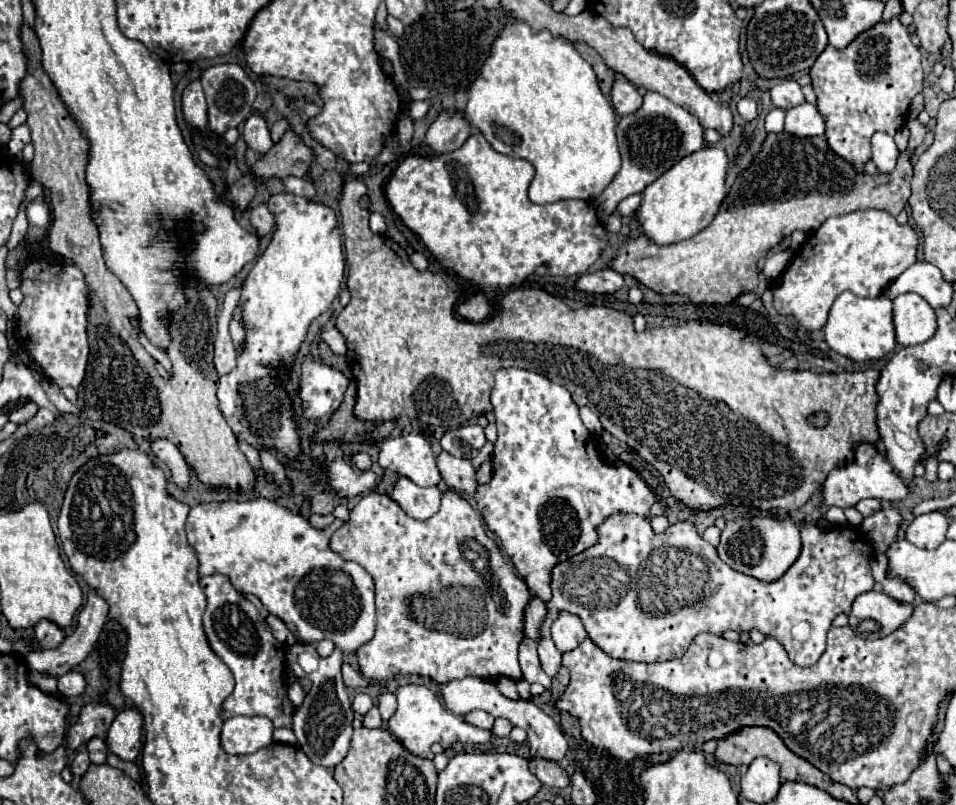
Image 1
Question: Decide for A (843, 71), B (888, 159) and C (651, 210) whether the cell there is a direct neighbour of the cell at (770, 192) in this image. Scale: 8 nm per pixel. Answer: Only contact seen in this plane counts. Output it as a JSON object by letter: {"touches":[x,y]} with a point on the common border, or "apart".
{"A":{"touches":[841,156]},"B":{"touches":[893,168]},"C":{"touches":[689,236]}}

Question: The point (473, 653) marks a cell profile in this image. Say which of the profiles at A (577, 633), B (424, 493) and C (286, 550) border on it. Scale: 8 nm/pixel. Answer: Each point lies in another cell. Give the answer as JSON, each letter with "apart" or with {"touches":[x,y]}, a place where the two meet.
{"A":"apart","B":{"touches":[412,516]},"C":{"touches":[368,574]}}

